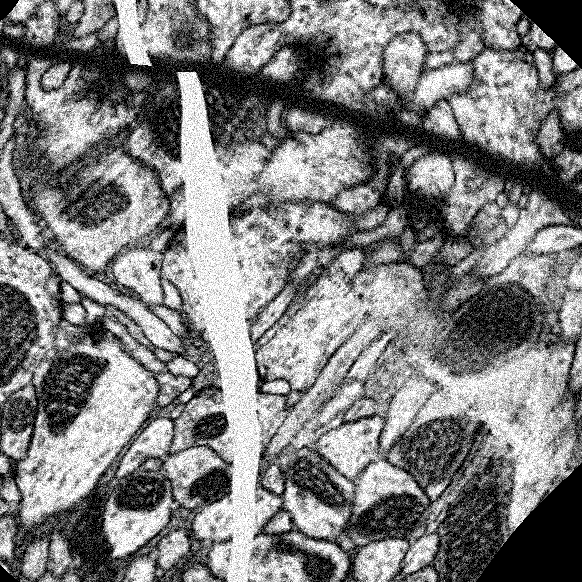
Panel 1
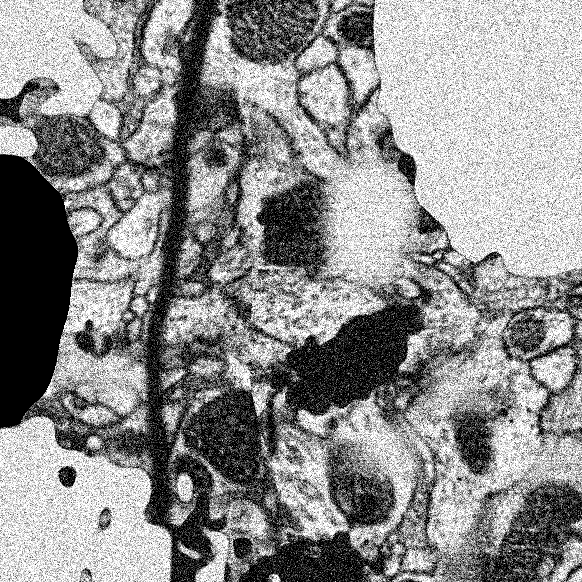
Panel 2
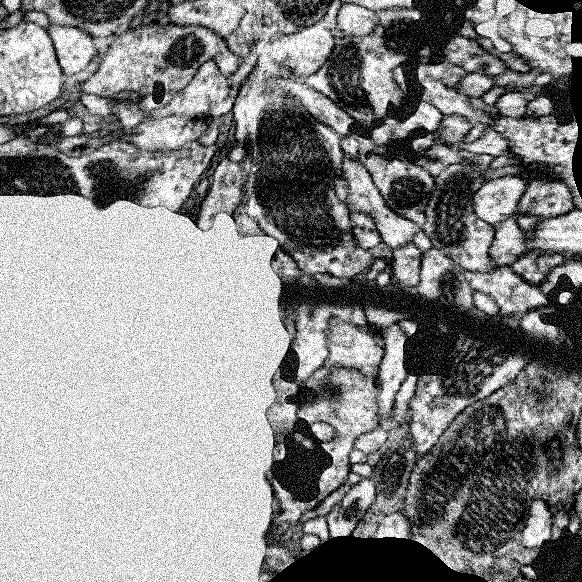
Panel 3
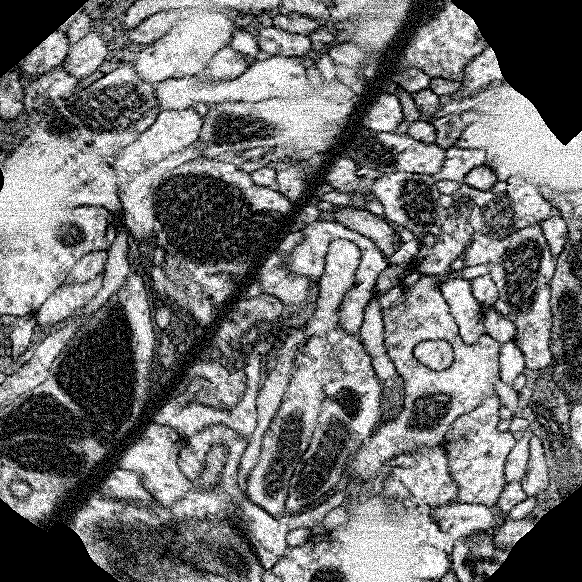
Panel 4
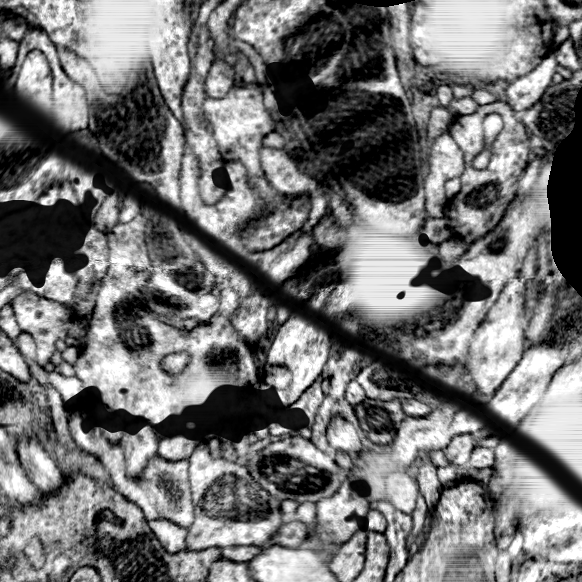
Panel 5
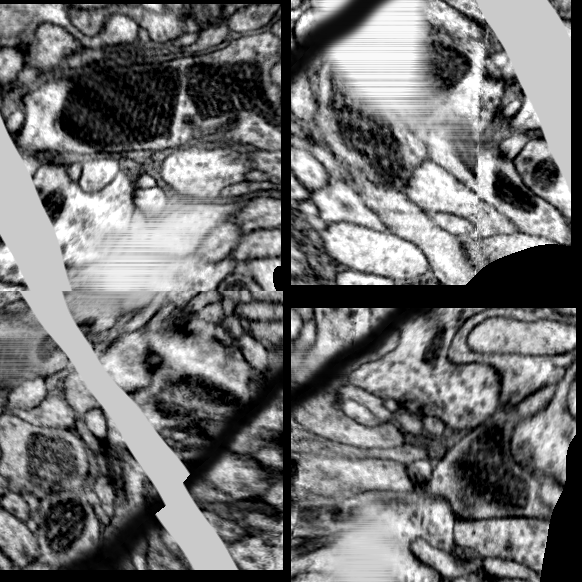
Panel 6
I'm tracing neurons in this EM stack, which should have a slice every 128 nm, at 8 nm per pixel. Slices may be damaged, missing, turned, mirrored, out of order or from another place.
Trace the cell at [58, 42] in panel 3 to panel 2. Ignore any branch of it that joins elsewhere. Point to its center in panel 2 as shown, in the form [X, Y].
[106, 118]

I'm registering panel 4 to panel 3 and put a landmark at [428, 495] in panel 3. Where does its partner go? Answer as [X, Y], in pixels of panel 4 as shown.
[577, 397]

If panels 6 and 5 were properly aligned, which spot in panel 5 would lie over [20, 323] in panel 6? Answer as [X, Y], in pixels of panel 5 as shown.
[93, 572]

